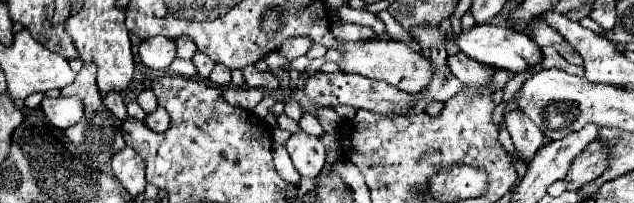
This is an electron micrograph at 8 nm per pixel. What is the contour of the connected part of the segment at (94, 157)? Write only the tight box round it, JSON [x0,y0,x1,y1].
[61,63,125,169]

